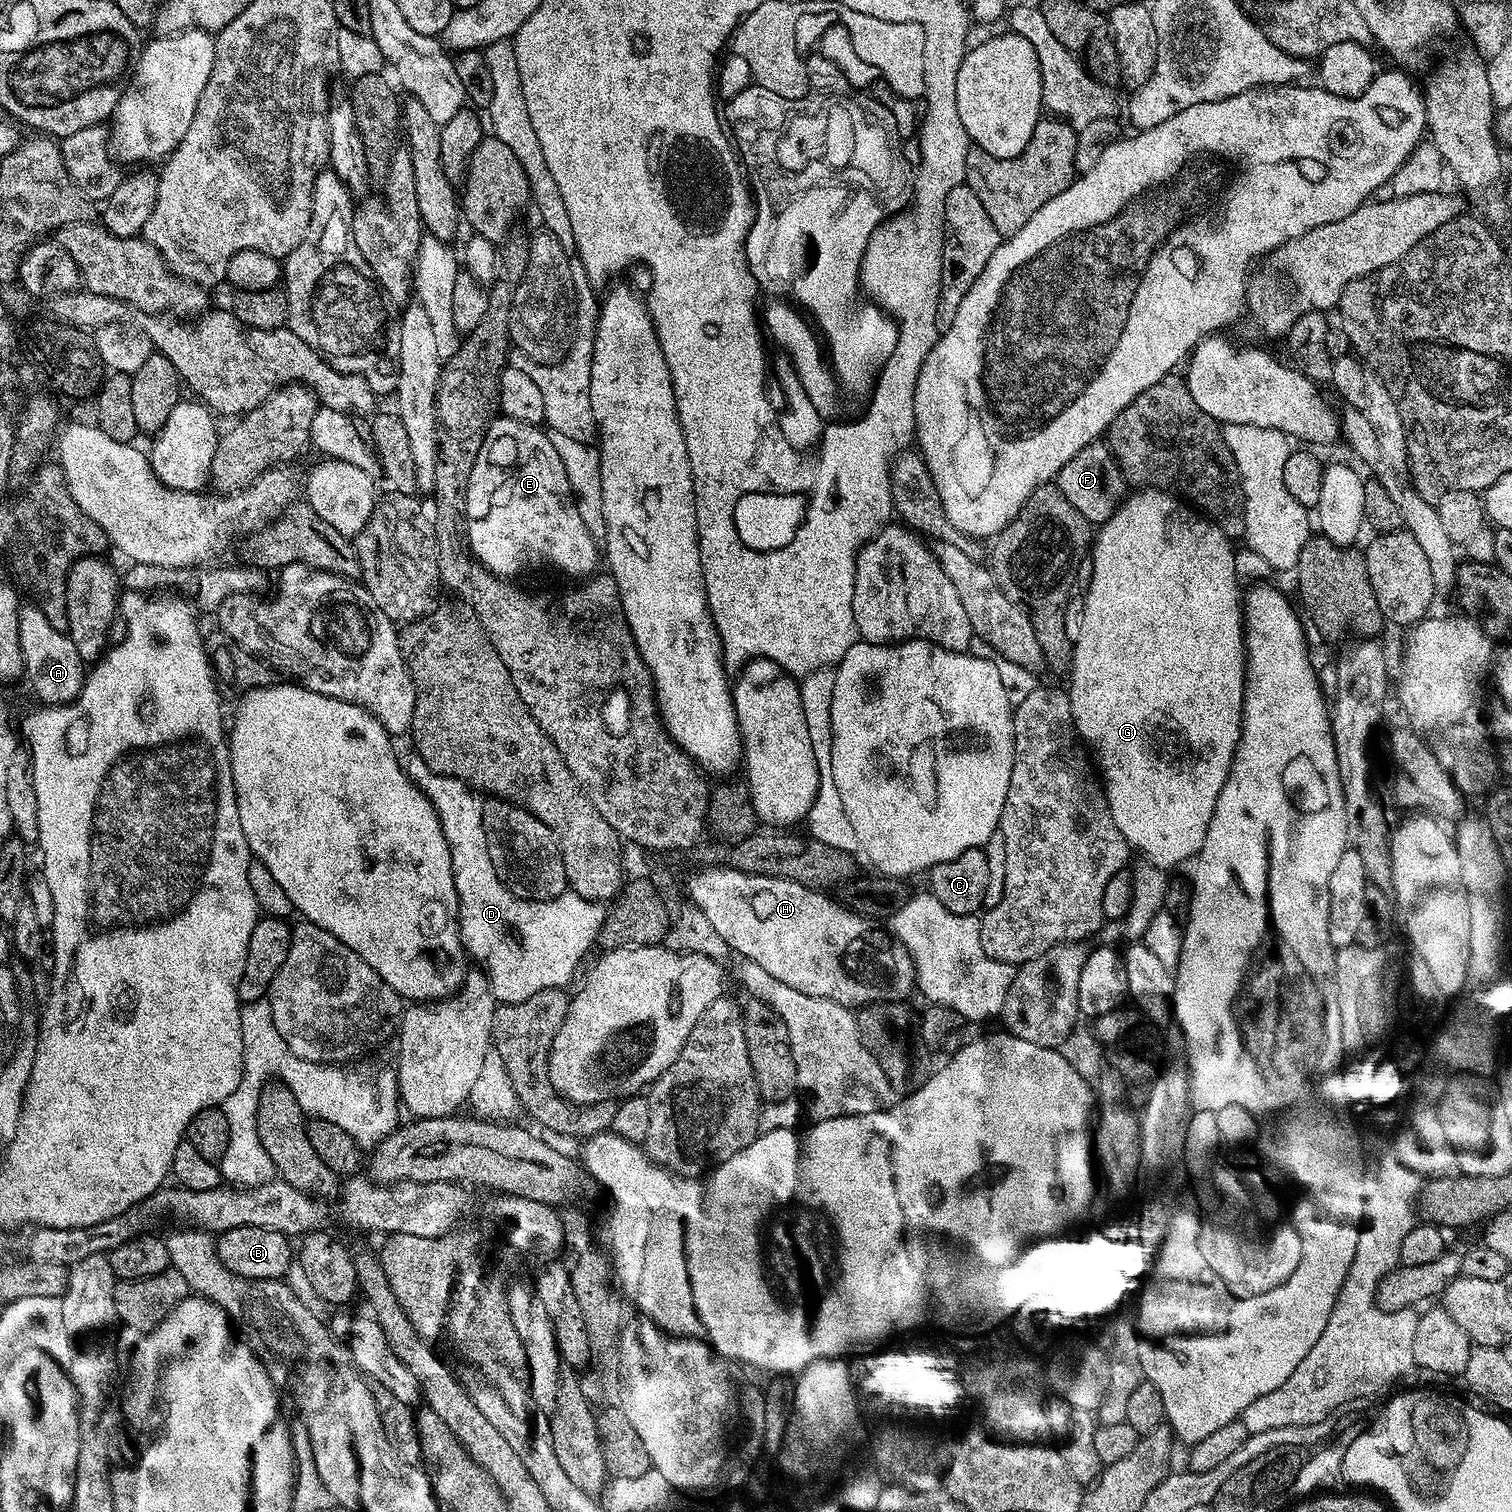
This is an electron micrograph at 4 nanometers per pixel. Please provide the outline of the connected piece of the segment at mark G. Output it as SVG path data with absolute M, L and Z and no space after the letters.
M1140 488L1133 492L1136 493L1133 496L1131 493L1113 516L1099 525L1095 533L1094 547L1090 552L1094 562L1094 578L1084 599L1084 610L1078 616L1080 629L1074 632L1070 669L1072 681L1066 685L1066 693L1076 735L1090 749L1098 765L1098 776L1110 806L1110 814L1114 818L1114 826L1118 826L1118 834L1122 834L1129 849L1135 855L1137 852L1147 863L1153 864L1155 868L1173 870L1187 860L1189 863L1200 851L1202 842L1206 842L1206 830L1210 826L1218 794L1222 794L1222 786L1234 762L1236 751L1228 752L1228 760L1216 760L1216 756L1224 756L1224 744L1220 744L1220 720L1224 720L1224 724L1232 724L1228 716L1236 716L1239 724L1242 722L1246 667L1242 590L1240 592L1241 583L1235 570L1237 549L1232 548L1233 541L1217 524L1170 492L1161 492L1159 488Z

